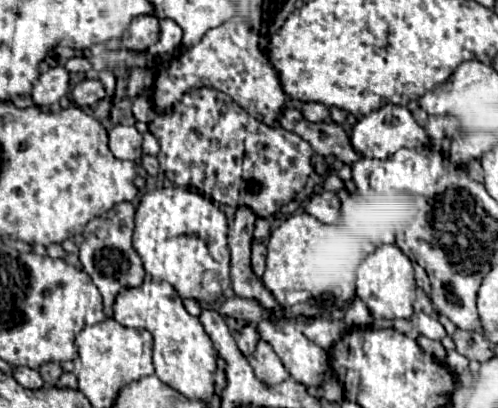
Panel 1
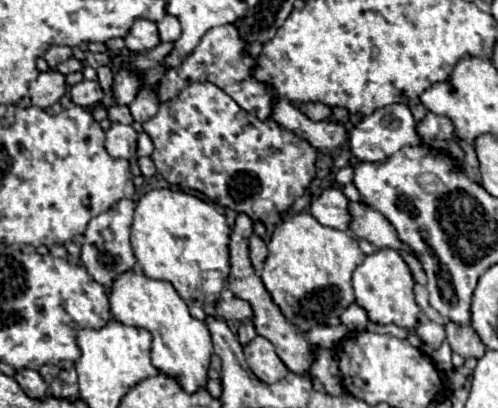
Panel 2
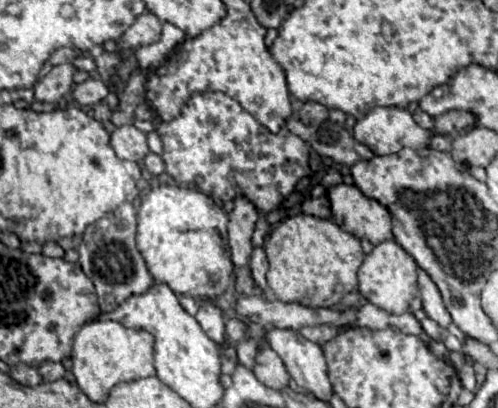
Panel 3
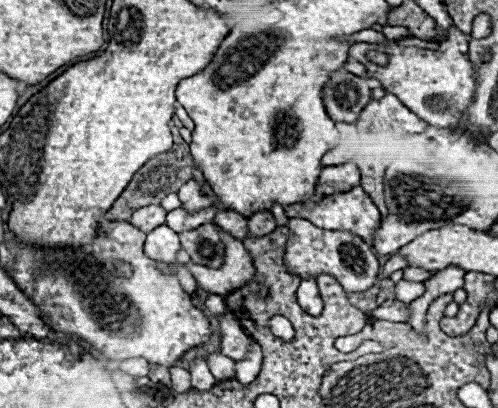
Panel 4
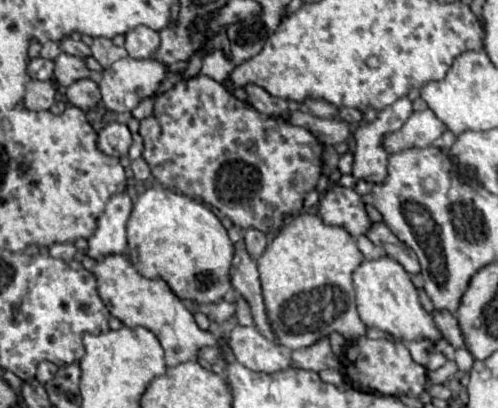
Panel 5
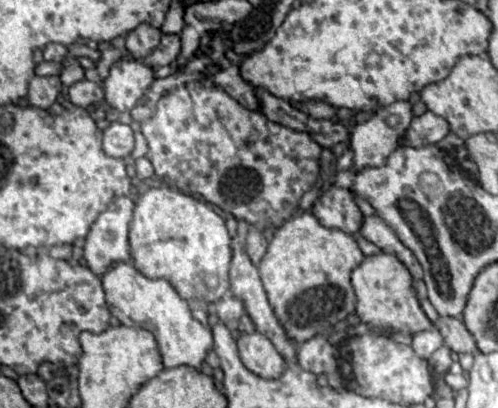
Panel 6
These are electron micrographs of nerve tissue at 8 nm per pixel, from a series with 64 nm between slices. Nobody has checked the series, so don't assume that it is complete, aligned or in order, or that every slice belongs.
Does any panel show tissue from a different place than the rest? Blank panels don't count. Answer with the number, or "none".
4

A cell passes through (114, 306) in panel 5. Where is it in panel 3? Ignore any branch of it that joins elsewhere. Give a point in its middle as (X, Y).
(188, 361)

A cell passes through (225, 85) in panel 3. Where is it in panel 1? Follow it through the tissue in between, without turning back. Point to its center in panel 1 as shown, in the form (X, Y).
(229, 58)

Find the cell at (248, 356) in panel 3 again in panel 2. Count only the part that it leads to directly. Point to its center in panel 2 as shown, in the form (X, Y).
(246, 334)

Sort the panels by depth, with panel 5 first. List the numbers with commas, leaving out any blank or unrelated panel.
5, 6, 2, 1, 3

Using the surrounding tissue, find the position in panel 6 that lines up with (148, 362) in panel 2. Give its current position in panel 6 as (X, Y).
(148, 362)

